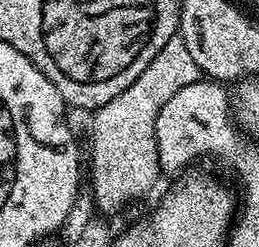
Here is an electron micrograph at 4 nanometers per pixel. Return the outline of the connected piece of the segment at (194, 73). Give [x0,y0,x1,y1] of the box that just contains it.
[91,35,202,213]

